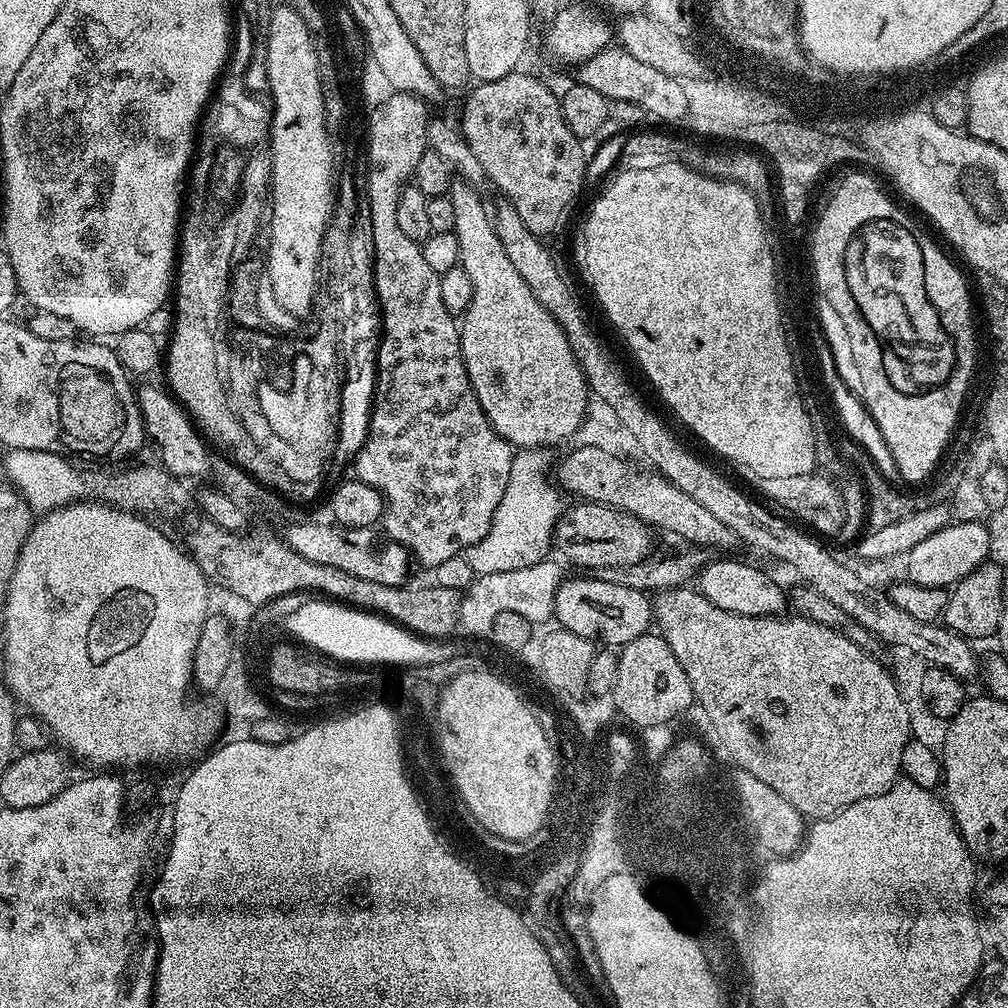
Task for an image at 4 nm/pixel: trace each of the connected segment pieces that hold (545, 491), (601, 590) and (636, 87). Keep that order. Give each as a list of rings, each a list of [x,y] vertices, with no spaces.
[[[525,448],[513,455],[510,482],[506,486],[506,494],[502,494],[502,502],[498,502],[498,510],[494,510],[486,538],[462,553],[476,576],[521,570],[522,567],[534,566],[549,555],[556,524],[560,521],[562,492],[550,479],[548,455],[547,451],[539,448]]]
[[[592,574],[576,575],[580,576],[573,580],[564,578],[557,588],[553,610],[555,623],[559,627],[593,642],[605,640],[608,646],[634,642],[634,638],[645,635],[653,627],[654,604],[647,591],[616,585],[608,578],[595,580]]]
[[[612,46],[594,55],[577,69],[577,81],[596,90],[609,101],[626,100],[639,104],[650,115],[668,122],[685,116],[688,94],[679,79],[641,62],[620,46]]]

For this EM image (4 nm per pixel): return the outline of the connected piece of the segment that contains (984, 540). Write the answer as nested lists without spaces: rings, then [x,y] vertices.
[[[961,519],[959,522],[950,522],[944,528],[939,528],[930,538],[918,542],[906,554],[908,560],[907,579],[914,584],[948,588],[965,580],[975,568],[982,563],[981,554],[987,553],[990,538],[987,527],[976,520]]]

